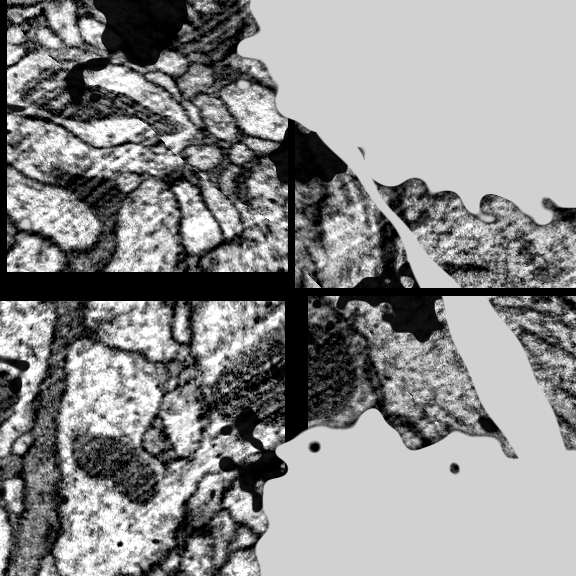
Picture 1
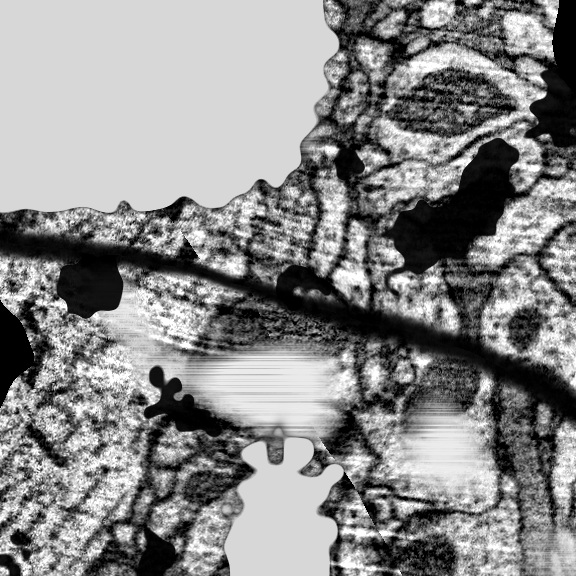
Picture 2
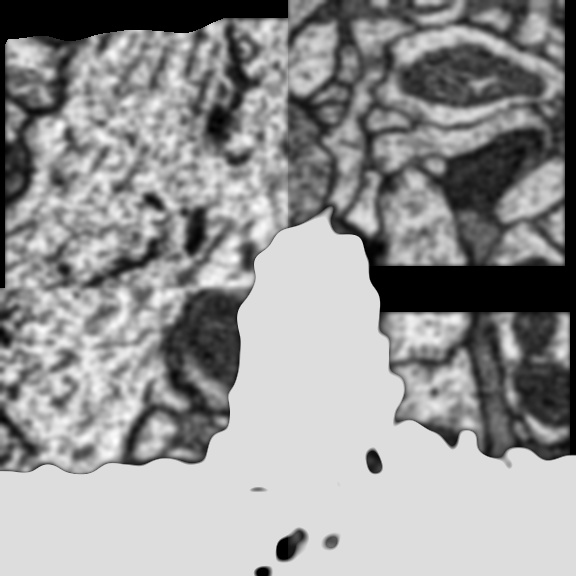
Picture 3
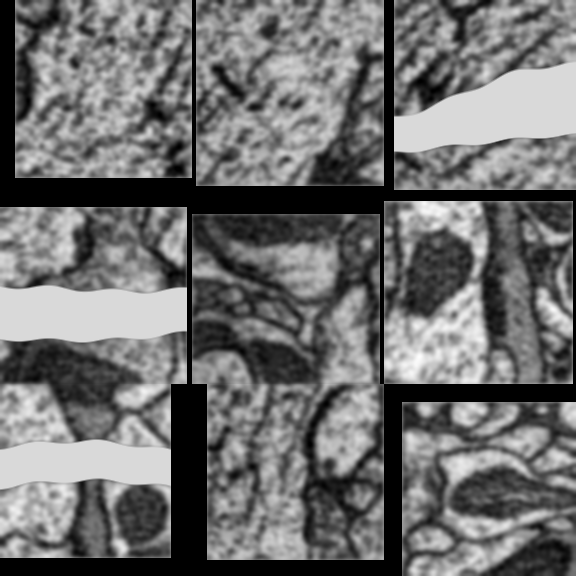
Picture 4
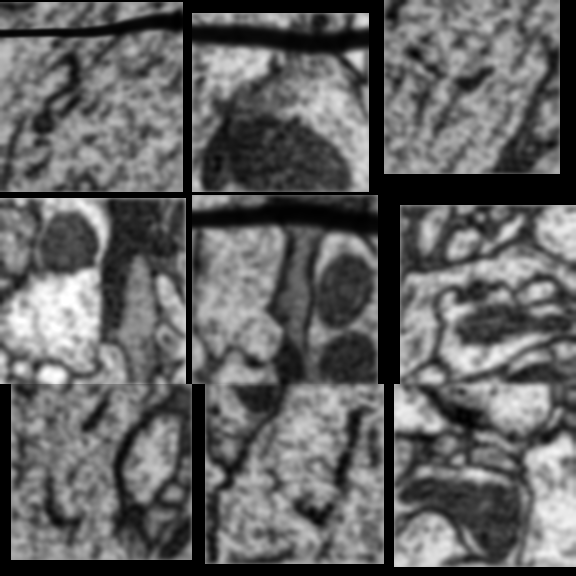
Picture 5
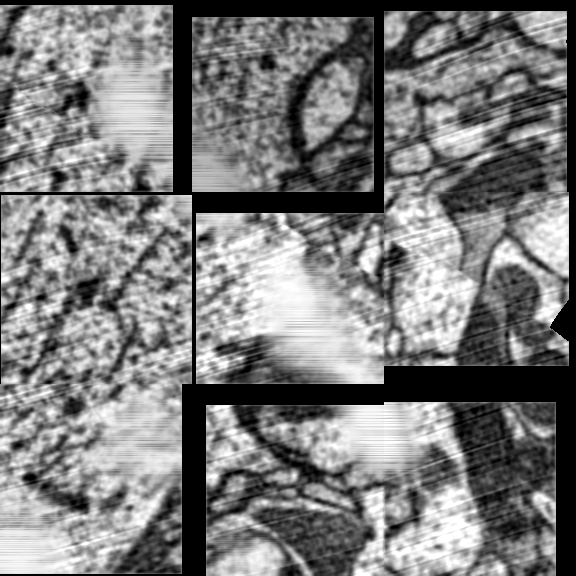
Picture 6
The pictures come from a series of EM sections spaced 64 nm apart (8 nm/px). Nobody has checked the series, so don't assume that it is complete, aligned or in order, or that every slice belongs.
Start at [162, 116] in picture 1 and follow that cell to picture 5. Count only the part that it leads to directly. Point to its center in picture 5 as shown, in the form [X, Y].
[479, 336]

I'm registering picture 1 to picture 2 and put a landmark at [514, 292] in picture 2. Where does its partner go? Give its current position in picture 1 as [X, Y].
[44, 263]

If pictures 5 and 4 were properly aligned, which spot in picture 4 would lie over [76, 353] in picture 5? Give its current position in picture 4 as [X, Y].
[461, 368]

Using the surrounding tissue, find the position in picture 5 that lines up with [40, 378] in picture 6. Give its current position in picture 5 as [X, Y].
[39, 159]

